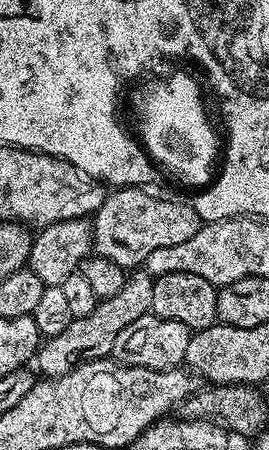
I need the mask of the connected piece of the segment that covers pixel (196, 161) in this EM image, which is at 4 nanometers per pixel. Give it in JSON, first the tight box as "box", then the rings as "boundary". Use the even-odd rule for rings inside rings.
{"box":[132,72,224,188],"boundary":[[[176,72],[149,85],[138,87],[132,94],[132,110],[138,130],[137,137],[153,163],[160,165],[178,181],[193,188],[204,188],[215,177],[217,162],[221,157],[224,142],[211,120],[204,104],[204,98],[197,82],[184,72]]]}

